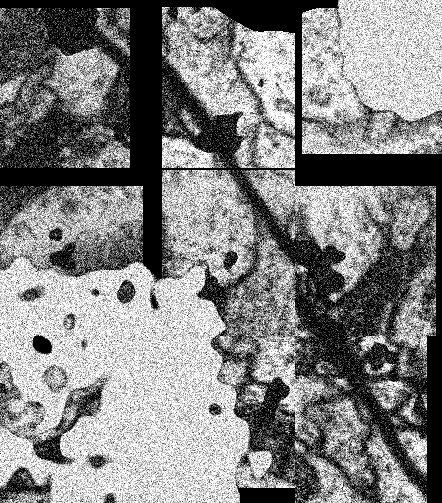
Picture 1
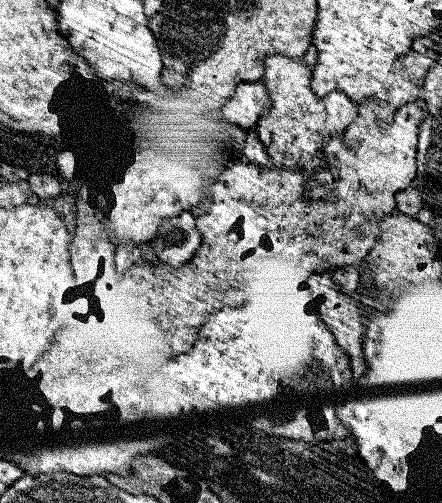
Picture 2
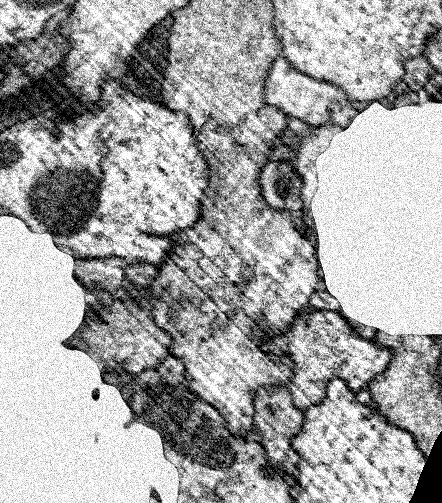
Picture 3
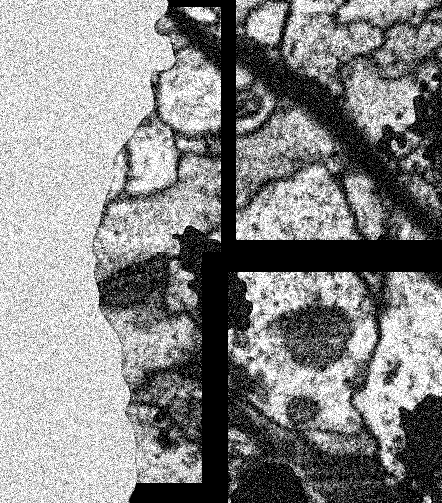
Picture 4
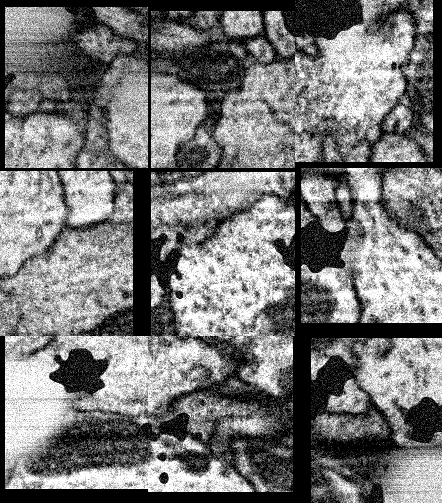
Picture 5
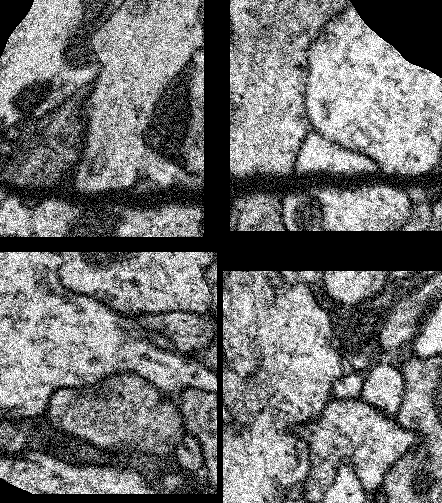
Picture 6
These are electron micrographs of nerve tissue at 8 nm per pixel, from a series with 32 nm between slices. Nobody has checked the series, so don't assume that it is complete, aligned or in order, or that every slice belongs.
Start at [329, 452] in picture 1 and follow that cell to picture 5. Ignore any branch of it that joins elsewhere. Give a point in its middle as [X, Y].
[373, 0]

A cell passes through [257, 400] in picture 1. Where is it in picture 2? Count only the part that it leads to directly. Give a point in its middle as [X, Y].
[409, 201]

